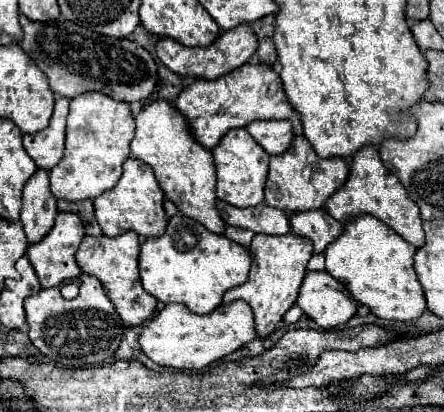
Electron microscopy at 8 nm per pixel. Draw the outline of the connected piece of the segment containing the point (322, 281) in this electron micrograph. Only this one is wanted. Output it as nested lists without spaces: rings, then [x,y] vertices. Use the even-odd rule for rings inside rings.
[[[326,270],[306,272],[296,304],[322,328],[348,322],[358,308],[346,286],[334,280]]]

